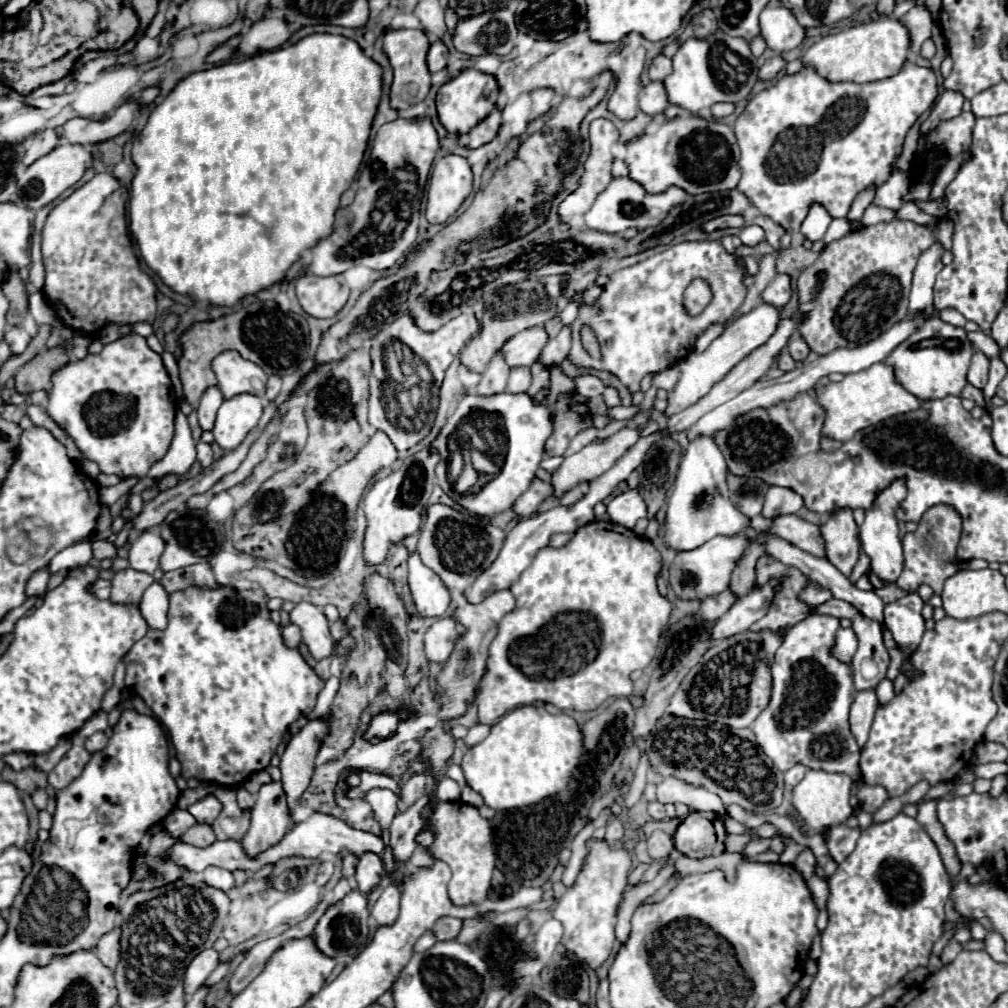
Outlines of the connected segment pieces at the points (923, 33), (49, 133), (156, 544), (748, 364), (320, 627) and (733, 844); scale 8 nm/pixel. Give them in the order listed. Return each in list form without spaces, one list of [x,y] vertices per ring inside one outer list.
[[[914,6],[906,16],[904,16],[904,26],[908,28],[908,34],[910,34],[910,52],[918,52],[922,42],[928,40],[932,36],[932,16],[928,12],[926,6]]]
[[[54,128],[42,130],[38,134],[32,134],[24,144],[26,144],[26,154],[24,154],[24,166],[30,166],[34,160],[38,160],[40,156],[48,154],[50,150],[54,150],[60,144],[60,134]]]
[[[146,530],[138,536],[138,540],[130,544],[130,554],[128,554],[130,568],[154,574],[162,552],[164,552],[164,540],[160,538],[160,534],[156,530]]]
[[[792,316],[792,318],[782,318],[780,320],[780,324],[778,324],[778,328],[776,328],[776,332],[770,336],[770,340],[766,342],[766,344],[762,344],[762,346],[758,346],[752,354],[748,354],[740,364],[736,364],[726,376],[724,376],[724,380],[720,380],[718,384],[714,384],[712,386],[712,390],[706,394],[706,396],[702,396],[696,404],[692,404],[692,406],[688,406],[688,408],[684,408],[682,412],[678,412],[678,414],[674,414],[670,420],[668,420],[668,426],[664,428],[664,432],[678,432],[678,430],[686,430],[686,428],[690,428],[696,420],[700,420],[706,412],[710,412],[710,410],[714,410],[716,406],[720,406],[720,404],[724,404],[724,402],[728,402],[730,398],[734,398],[734,396],[738,396],[742,390],[746,390],[746,388],[750,388],[756,380],[760,380],[766,372],[768,372],[768,368],[772,366],[772,362],[776,360],[776,356],[786,348],[786,344],[788,344],[788,340],[790,340],[790,336],[798,330],[798,324],[800,324],[800,320],[798,320],[798,316]]]
[[[300,602],[290,610],[290,622],[302,630],[302,642],[314,660],[322,660],[334,652],[334,640],[330,636],[328,620],[314,604]]]
[[[730,834],[726,840],[726,850],[740,852],[748,842],[750,842],[750,836],[746,836],[746,834]]]

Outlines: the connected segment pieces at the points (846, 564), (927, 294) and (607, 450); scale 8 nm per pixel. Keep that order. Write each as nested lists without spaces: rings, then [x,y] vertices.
[[[842,508],[820,526],[820,536],[824,538],[826,558],[844,574],[850,576],[854,564],[860,558],[858,526],[852,518],[852,510]]]
[[[938,240],[932,242],[930,248],[926,248],[918,264],[914,268],[914,280],[912,280],[912,292],[910,292],[910,312],[908,316],[916,316],[916,312],[924,312],[926,316],[936,314],[934,310],[934,280],[936,274],[944,268],[942,264],[942,254],[944,248],[940,246]]]
[[[622,428],[606,440],[596,440],[580,452],[564,458],[562,466],[552,472],[554,496],[560,498],[564,492],[574,488],[578,482],[592,482],[614,466],[614,462],[636,444],[638,428]]]

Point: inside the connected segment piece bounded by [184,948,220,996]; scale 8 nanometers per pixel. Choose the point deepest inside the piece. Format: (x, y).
(199, 969)

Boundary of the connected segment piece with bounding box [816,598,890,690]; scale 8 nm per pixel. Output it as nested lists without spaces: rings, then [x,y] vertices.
[[[830,598],[818,606],[818,614],[844,614],[852,620],[852,630],[858,636],[858,652],[854,654],[854,686],[856,690],[874,690],[884,680],[890,656],[882,640],[882,628],[874,620],[866,620],[850,602]]]

